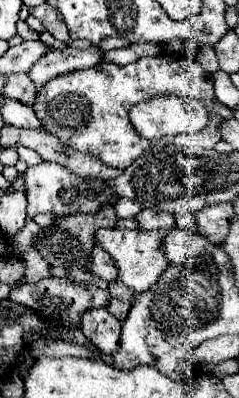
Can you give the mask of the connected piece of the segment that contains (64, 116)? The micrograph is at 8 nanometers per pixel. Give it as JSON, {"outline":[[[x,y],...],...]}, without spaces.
{"outline":[[[157,54],[151,58],[139,58],[125,66],[105,62],[95,68],[61,74],[37,92],[31,106],[43,128],[57,136],[65,146],[91,154],[111,168],[123,170],[153,144],[131,126],[129,110],[137,102],[157,96],[189,96],[203,104],[211,104],[215,98],[209,74],[193,56]]]}

